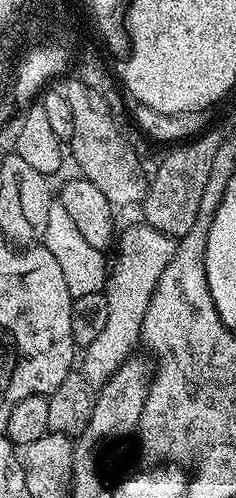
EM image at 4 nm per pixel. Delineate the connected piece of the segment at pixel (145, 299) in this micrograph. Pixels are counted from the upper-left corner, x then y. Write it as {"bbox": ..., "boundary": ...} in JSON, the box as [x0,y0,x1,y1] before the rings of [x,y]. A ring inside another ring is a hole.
{"bbox":[79,221,178,389],"boundary":[[[143,221],[131,224],[124,231],[125,228],[120,232],[119,238],[115,243],[117,264],[114,267],[112,264],[103,288],[103,293],[107,297],[107,325],[103,325],[103,330],[99,332],[99,337],[95,337],[95,341],[91,341],[91,345],[84,347],[83,355],[85,355],[85,360],[82,363],[80,360],[79,363],[80,374],[85,376],[86,381],[94,389],[104,387],[105,382],[125,364],[125,360],[136,352],[133,350],[139,347],[141,343],[143,317],[147,317],[147,305],[151,305],[151,297],[155,293],[155,285],[159,281],[163,269],[167,269],[167,265],[171,265],[171,259],[175,257],[177,252],[178,240],[172,239],[170,235],[159,233],[157,229]]]}

